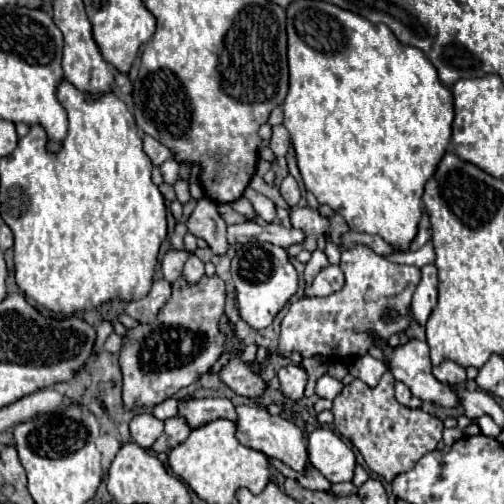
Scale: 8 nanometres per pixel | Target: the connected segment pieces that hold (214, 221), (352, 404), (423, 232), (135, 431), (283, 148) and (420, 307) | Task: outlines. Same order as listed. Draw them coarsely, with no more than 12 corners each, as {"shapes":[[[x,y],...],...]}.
{"shapes":[[[198,202],[188,232],[214,254],[228,252],[226,222],[214,202]],[[354,380],[336,396],[336,430],[388,482],[436,450],[442,420]],[[424,210],[410,250],[418,250],[431,239],[430,219]],[[138,414],[130,422],[132,440],[150,448],[164,430],[164,422]],[[284,126],[272,128],[270,148],[284,156],[290,148],[290,134]],[[422,268],[412,300],[412,316],[424,324],[438,298],[438,268]]]}

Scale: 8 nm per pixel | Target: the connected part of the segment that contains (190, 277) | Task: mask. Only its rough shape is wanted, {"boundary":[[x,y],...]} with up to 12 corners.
{"boundary":[[196,254],[184,266],[186,282],[194,284],[204,276],[204,264]]}

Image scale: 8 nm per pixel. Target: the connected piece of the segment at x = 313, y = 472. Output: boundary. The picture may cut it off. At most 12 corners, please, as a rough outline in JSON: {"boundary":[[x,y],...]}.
{"boundary":[[306,466],[302,486],[330,490],[330,482],[316,468]]}

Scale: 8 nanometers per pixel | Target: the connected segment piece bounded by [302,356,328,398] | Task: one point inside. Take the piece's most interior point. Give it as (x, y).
(316, 366)

